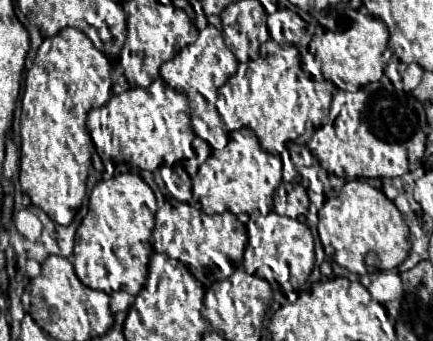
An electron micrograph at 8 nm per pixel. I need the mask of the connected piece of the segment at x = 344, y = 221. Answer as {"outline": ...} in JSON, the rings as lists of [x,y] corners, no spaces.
{"outline":[[[347,181],[335,197],[325,200],[318,217],[317,229],[325,253],[335,263],[357,275],[395,269],[405,261],[411,249],[409,227],[405,225],[399,209],[383,191],[365,181]]]}

